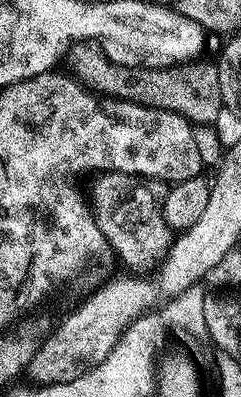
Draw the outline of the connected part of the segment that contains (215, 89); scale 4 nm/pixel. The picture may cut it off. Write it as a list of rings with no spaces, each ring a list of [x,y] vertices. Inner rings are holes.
[[[98,42],[72,43],[65,55],[65,64],[66,62],[71,67],[69,69],[70,75],[92,93],[112,100],[128,100],[146,108],[169,110],[173,114],[181,114],[185,119],[191,121],[192,125],[214,125],[217,121],[215,119],[219,116],[219,111],[224,111],[225,108],[221,94],[221,82],[219,81],[219,69],[214,63],[188,62],[186,64],[174,64],[172,68],[121,66],[109,59]]]

